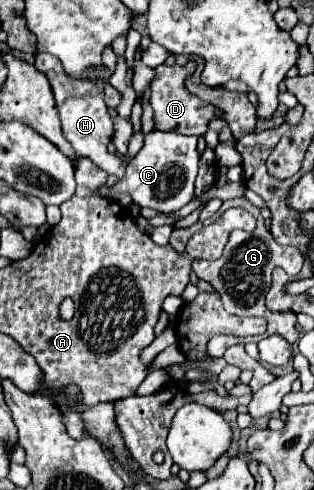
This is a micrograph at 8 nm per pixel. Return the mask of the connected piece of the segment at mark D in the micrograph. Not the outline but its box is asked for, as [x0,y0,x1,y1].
[149,61,223,137]

